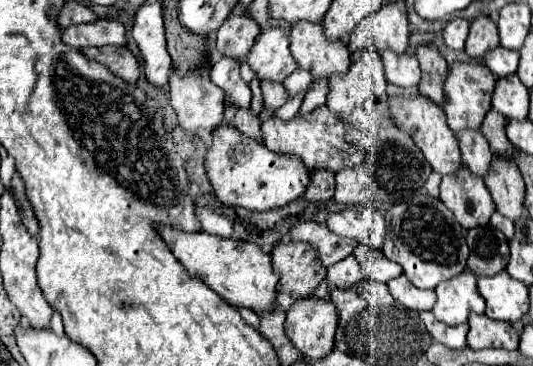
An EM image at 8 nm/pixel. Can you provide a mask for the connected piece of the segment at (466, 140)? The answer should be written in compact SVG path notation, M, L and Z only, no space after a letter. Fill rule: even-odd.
M465 130L459 138L461 144L461 156L463 164L479 178L485 178L485 172L489 172L493 162L493 152L489 148L489 142L481 132Z

